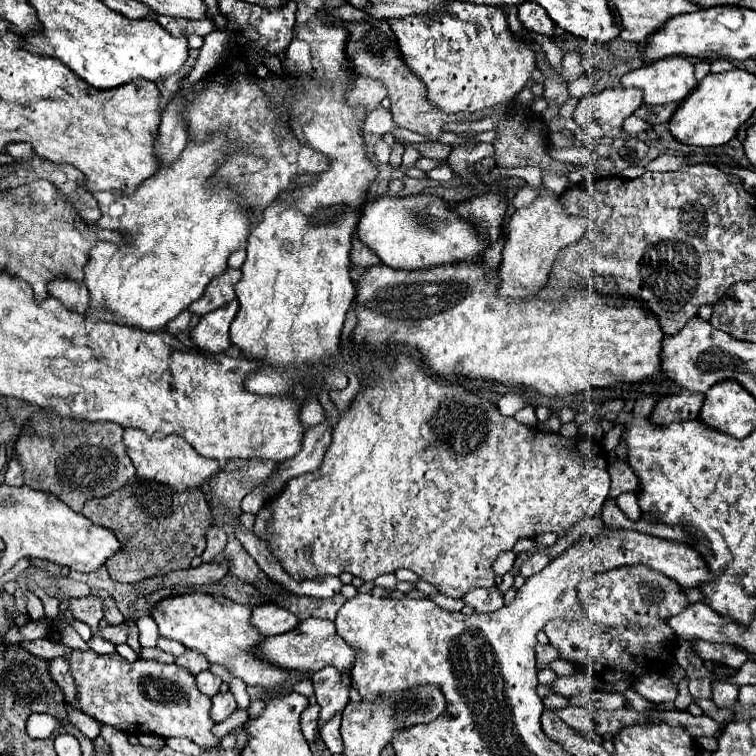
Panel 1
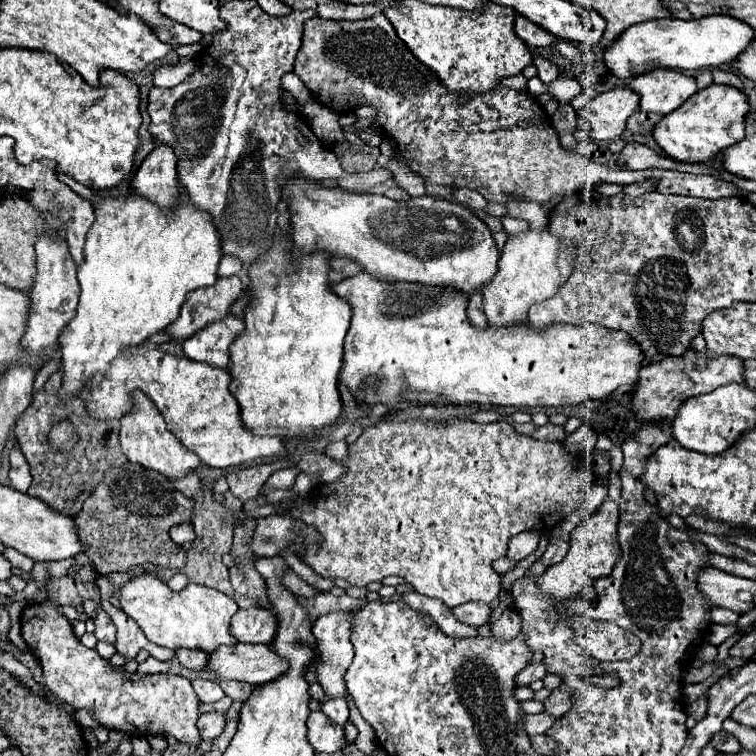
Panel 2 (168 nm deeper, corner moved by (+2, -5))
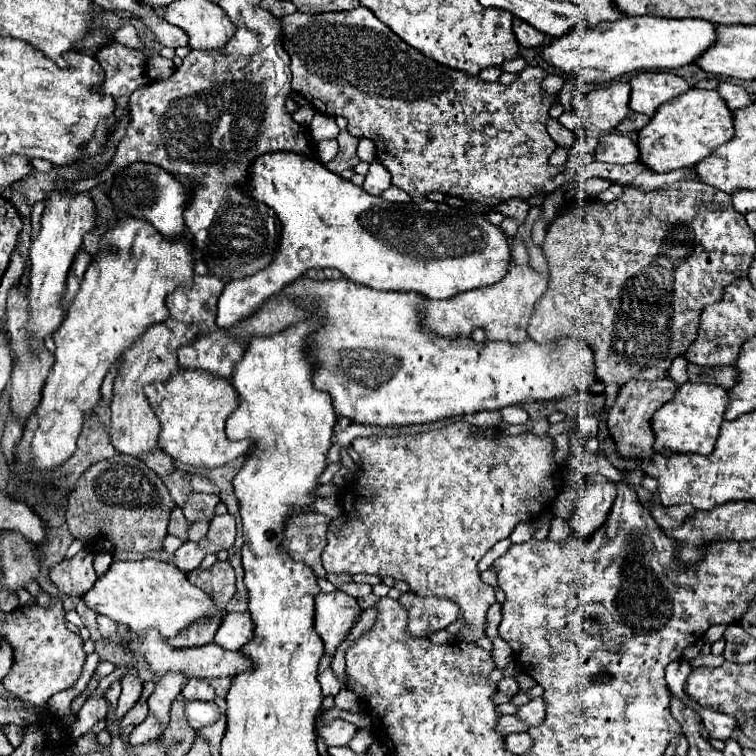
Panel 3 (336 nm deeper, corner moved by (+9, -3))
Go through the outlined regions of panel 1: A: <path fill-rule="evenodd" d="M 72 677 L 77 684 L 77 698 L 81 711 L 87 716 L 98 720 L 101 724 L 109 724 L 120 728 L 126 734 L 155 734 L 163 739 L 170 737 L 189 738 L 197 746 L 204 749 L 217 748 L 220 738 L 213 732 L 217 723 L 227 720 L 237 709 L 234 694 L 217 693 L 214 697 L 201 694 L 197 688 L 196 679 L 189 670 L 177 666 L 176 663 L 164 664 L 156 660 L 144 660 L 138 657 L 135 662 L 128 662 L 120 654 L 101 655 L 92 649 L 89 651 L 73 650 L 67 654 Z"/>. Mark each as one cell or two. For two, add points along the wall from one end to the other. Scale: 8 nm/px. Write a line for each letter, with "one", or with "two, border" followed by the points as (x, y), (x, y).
A: two, border (211, 697), (210, 716), (216, 723)

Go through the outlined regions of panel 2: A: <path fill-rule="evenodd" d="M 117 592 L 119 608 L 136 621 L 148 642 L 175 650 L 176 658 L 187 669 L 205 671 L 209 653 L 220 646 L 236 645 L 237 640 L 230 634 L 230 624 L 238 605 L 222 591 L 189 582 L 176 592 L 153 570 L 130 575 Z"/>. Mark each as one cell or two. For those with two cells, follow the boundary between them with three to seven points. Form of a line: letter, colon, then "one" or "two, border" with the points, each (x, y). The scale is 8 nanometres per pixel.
A: two, border (175, 650), (181, 646), (199, 648), (208, 653)

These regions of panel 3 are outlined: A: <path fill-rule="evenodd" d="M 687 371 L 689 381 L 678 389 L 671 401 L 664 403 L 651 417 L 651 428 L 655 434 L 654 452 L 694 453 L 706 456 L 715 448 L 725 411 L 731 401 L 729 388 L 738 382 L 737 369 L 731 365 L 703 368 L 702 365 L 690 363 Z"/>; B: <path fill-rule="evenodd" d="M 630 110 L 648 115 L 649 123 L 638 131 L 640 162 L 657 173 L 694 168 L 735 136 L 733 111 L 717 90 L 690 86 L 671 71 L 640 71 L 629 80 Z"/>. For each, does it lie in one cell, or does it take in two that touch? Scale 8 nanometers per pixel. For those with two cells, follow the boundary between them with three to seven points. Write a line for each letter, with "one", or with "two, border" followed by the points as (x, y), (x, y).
A: two, border (689, 381), (720, 384), (728, 389)
B: two, border (690, 86), (684, 92), (663, 102), (652, 114), (652, 118)

